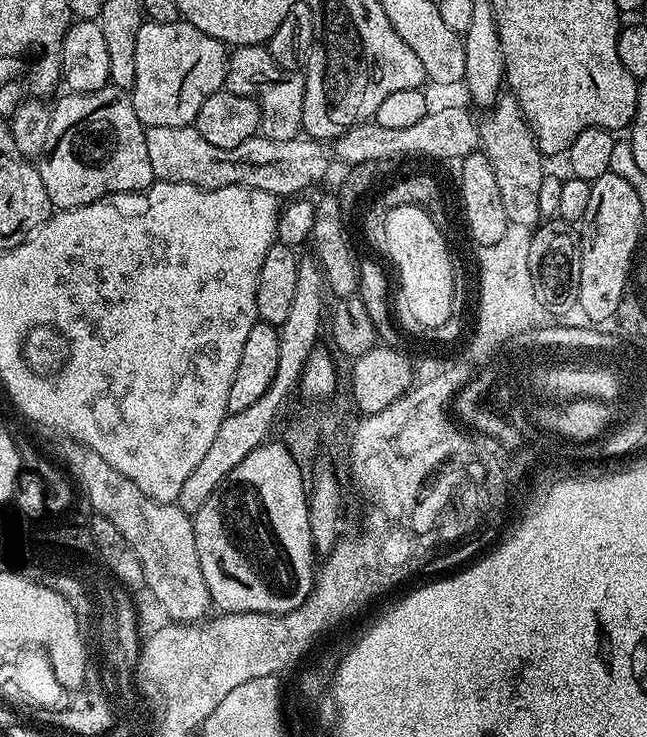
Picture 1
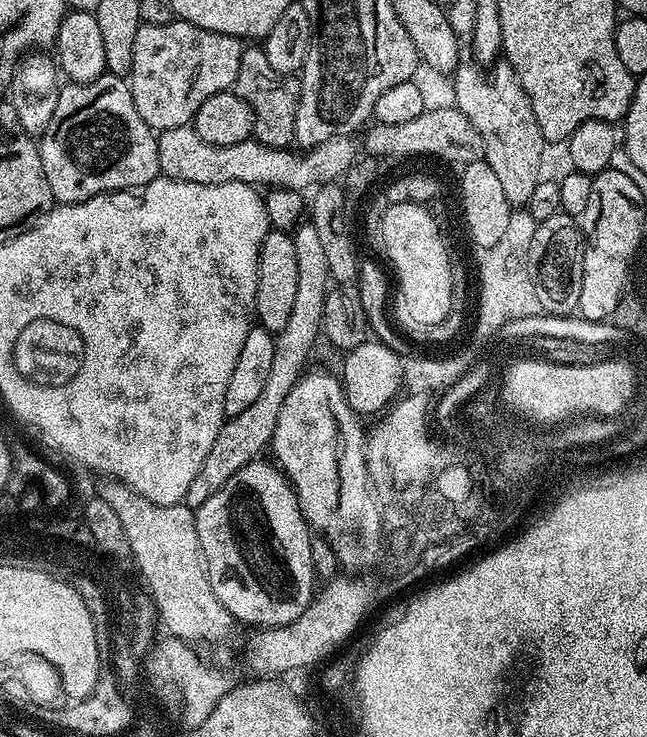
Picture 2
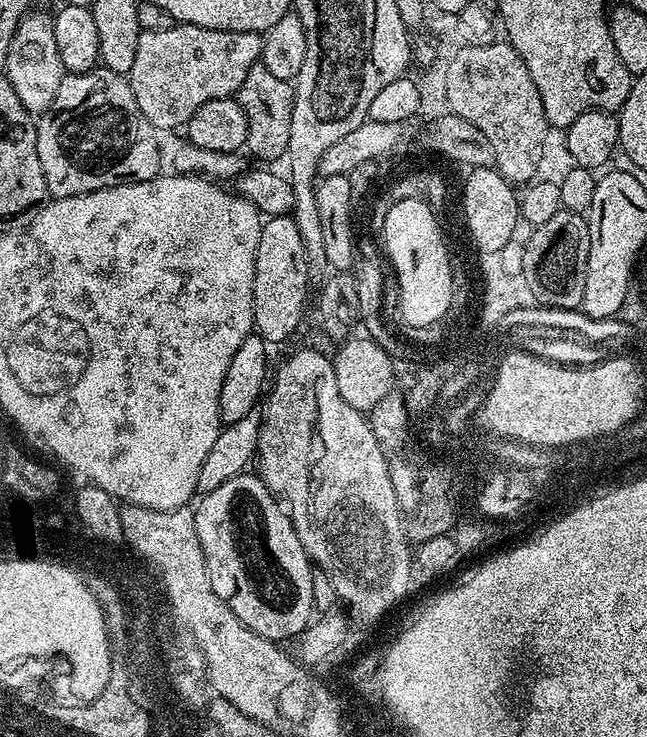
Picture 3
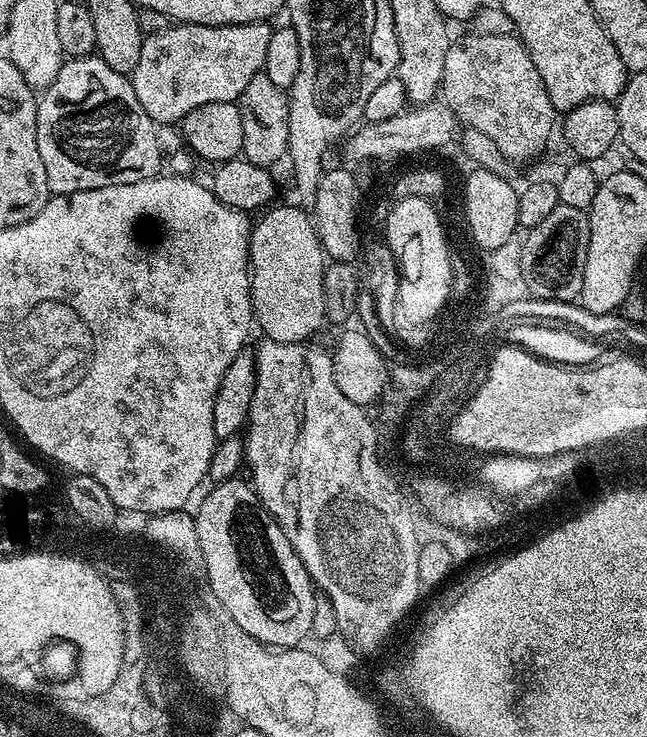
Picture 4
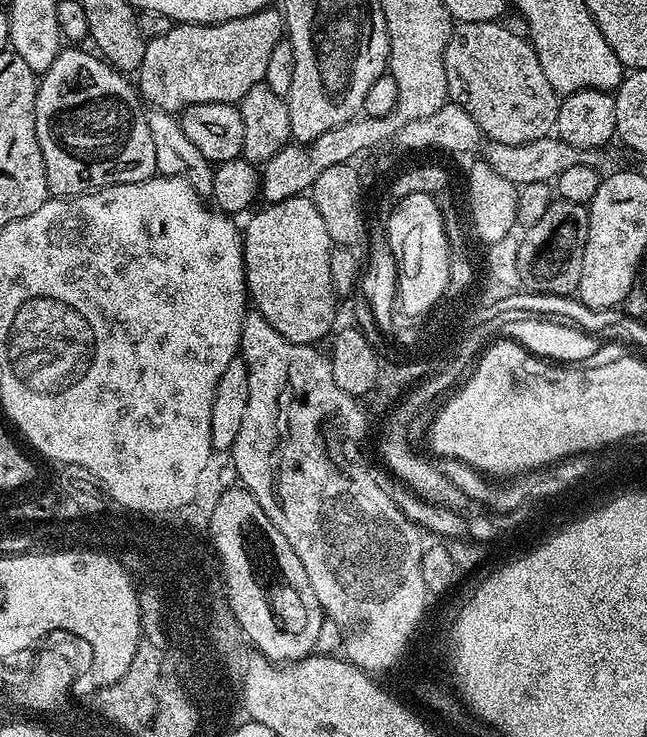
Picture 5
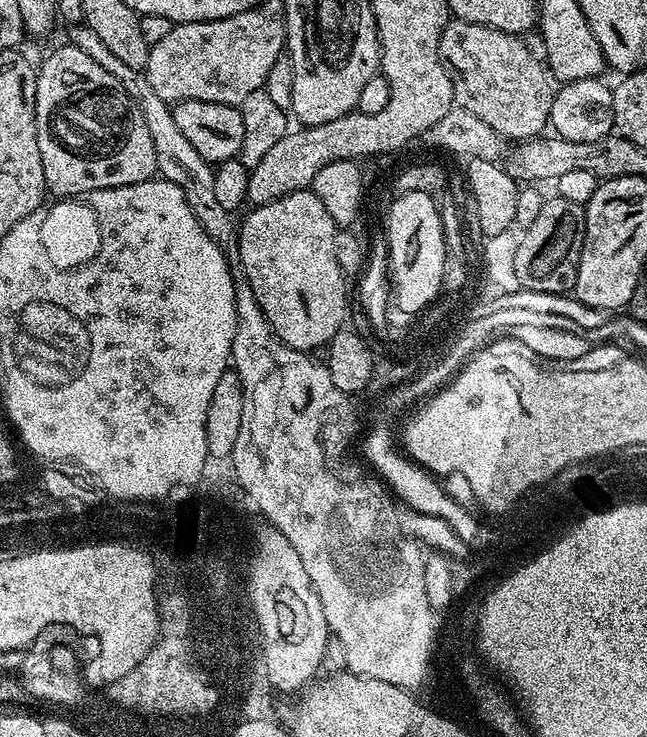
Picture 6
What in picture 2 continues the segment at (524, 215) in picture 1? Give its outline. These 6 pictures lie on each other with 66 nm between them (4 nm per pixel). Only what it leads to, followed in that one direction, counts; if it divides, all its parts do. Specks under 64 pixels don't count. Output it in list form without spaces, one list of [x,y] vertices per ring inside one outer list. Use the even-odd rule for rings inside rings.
[[[464,62],[459,65],[452,81],[452,96],[454,106],[470,122],[474,122],[474,130],[482,134],[484,143],[484,160],[494,170],[506,198],[513,206],[527,206],[534,195],[534,186],[542,179],[540,172],[540,155],[544,152],[546,141],[538,126],[538,118],[534,116],[534,106],[530,106],[530,98],[526,98],[526,90],[522,90],[522,82],[518,82],[518,74],[507,62],[497,62],[487,70],[475,62]]]

